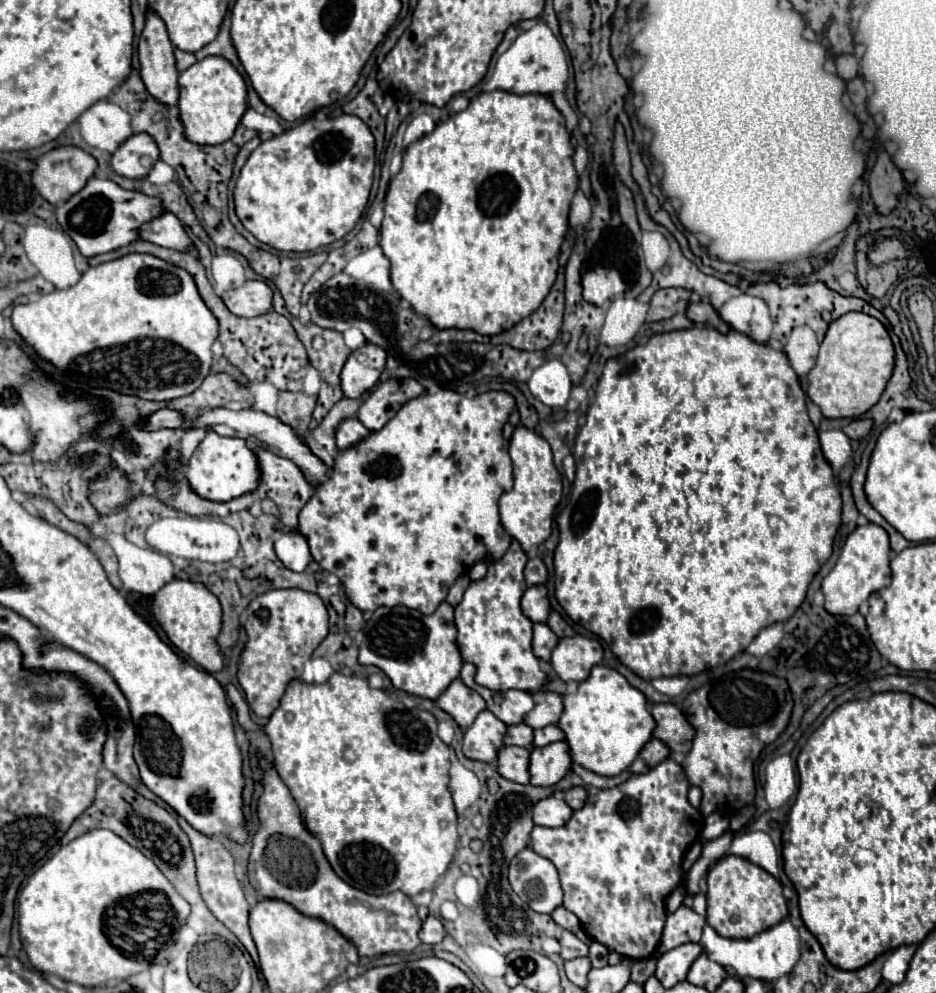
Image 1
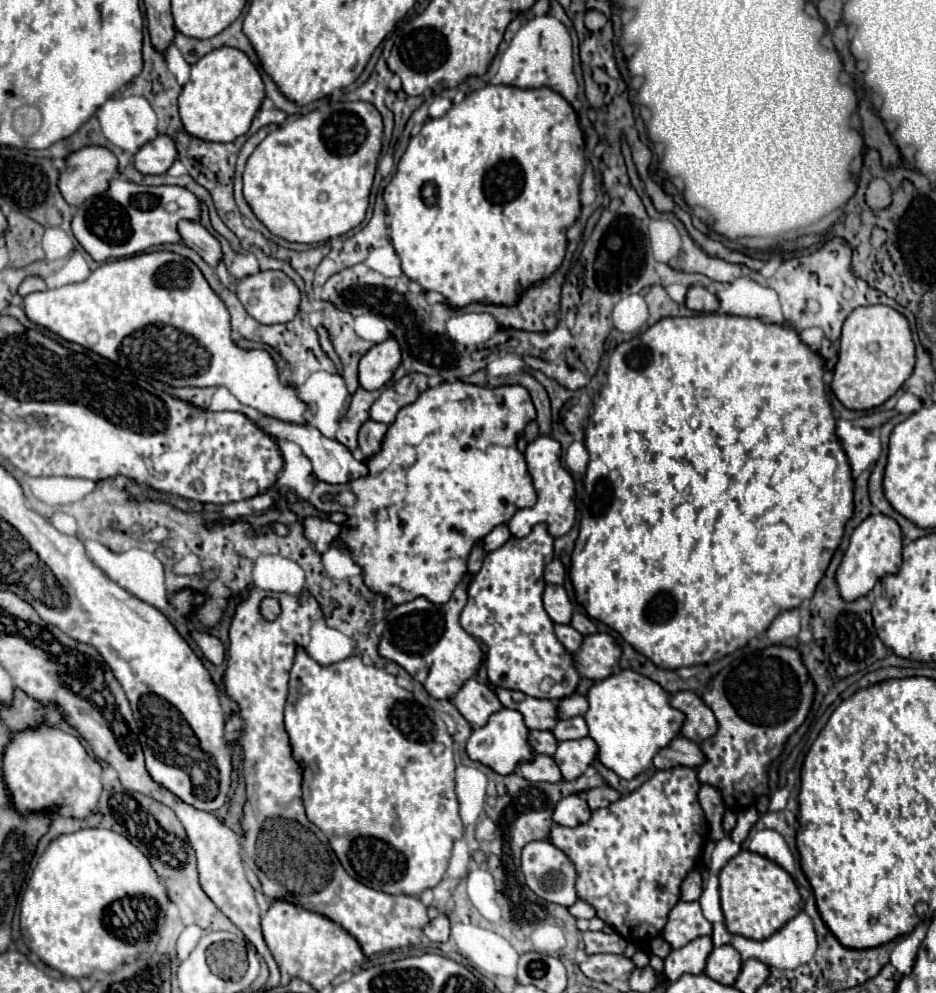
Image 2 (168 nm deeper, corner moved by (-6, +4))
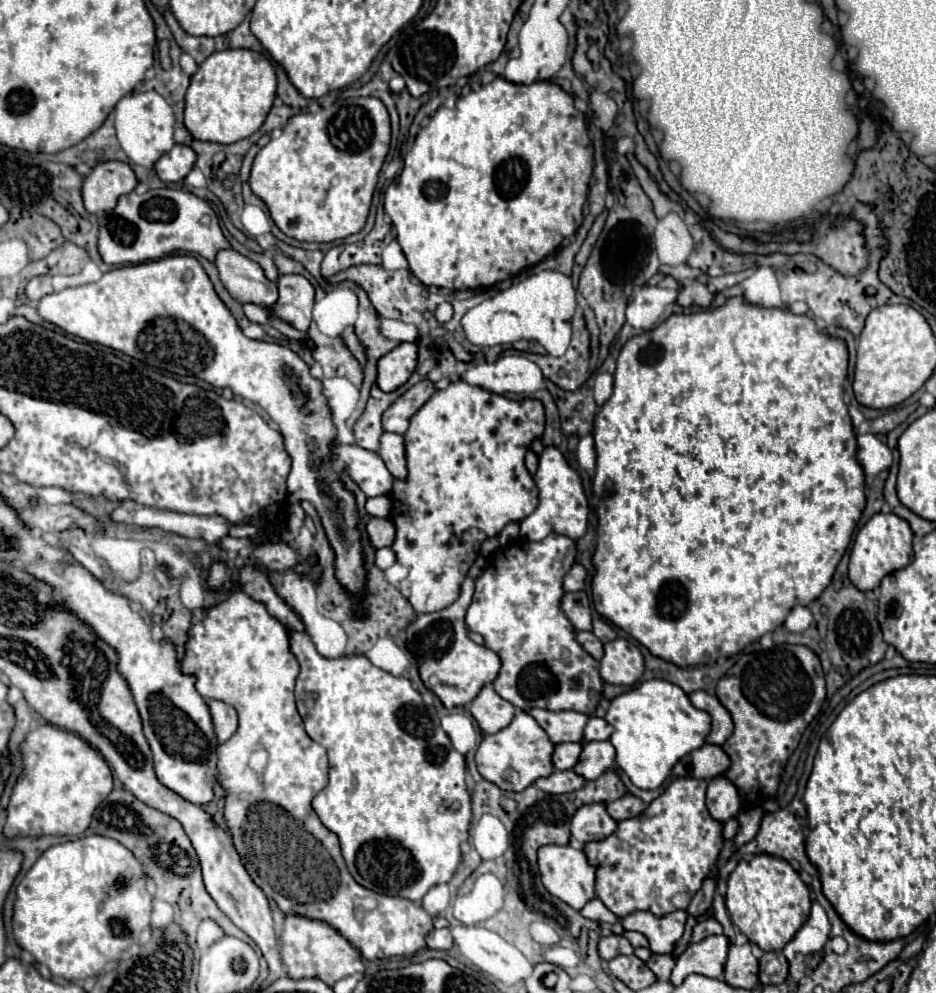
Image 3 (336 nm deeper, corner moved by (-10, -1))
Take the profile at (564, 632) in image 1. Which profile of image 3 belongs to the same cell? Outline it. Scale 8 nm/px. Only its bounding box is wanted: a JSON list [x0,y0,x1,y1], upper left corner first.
[591,618,617,642]

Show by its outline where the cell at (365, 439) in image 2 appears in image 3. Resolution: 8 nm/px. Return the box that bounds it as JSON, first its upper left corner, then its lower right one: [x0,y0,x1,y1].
[379,432,407,478]

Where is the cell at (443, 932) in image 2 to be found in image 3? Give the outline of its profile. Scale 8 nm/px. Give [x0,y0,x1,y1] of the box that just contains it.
[427,928,453,950]

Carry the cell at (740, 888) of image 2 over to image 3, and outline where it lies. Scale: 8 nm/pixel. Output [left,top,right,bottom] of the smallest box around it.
[725,854,811,952]

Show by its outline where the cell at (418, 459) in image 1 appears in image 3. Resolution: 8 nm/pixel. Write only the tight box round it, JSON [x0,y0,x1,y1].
[389,380,545,614]

